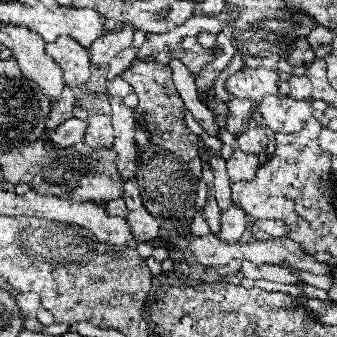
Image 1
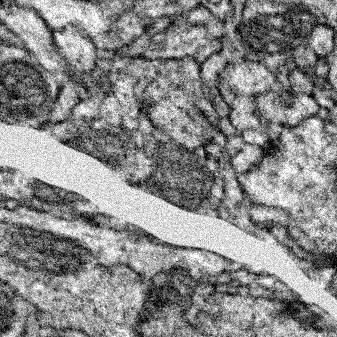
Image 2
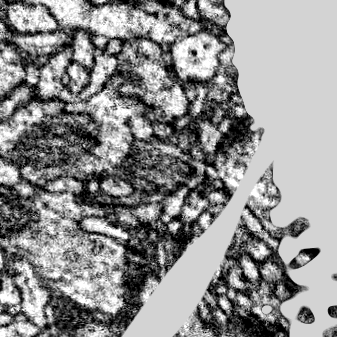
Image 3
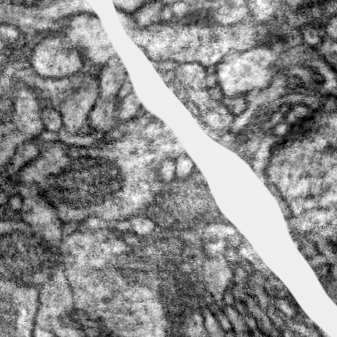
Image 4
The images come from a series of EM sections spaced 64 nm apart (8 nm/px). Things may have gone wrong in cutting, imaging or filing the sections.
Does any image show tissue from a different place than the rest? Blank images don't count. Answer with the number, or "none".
none

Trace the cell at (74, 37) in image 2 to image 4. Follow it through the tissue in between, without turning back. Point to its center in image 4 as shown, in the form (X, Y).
(52, 58)

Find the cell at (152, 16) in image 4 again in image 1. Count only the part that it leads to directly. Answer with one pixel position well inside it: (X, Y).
(106, 47)

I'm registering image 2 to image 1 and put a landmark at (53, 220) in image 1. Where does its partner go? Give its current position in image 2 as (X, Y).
(46, 232)

